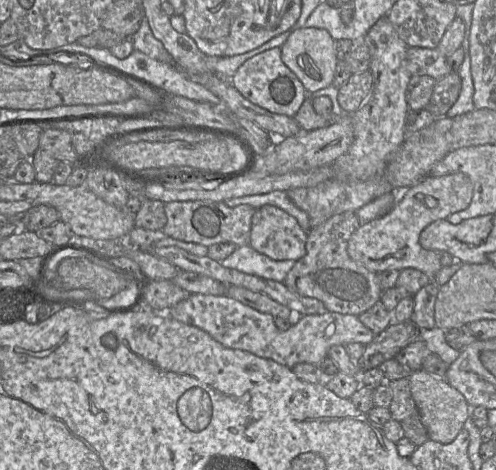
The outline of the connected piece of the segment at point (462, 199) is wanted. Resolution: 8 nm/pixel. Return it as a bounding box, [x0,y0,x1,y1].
[348,173,473,280]

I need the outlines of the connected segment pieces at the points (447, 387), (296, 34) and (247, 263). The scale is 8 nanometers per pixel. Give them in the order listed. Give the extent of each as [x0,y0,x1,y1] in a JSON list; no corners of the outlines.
[[408,368,471,444],[281,27,338,93],[219,245,295,283]]

